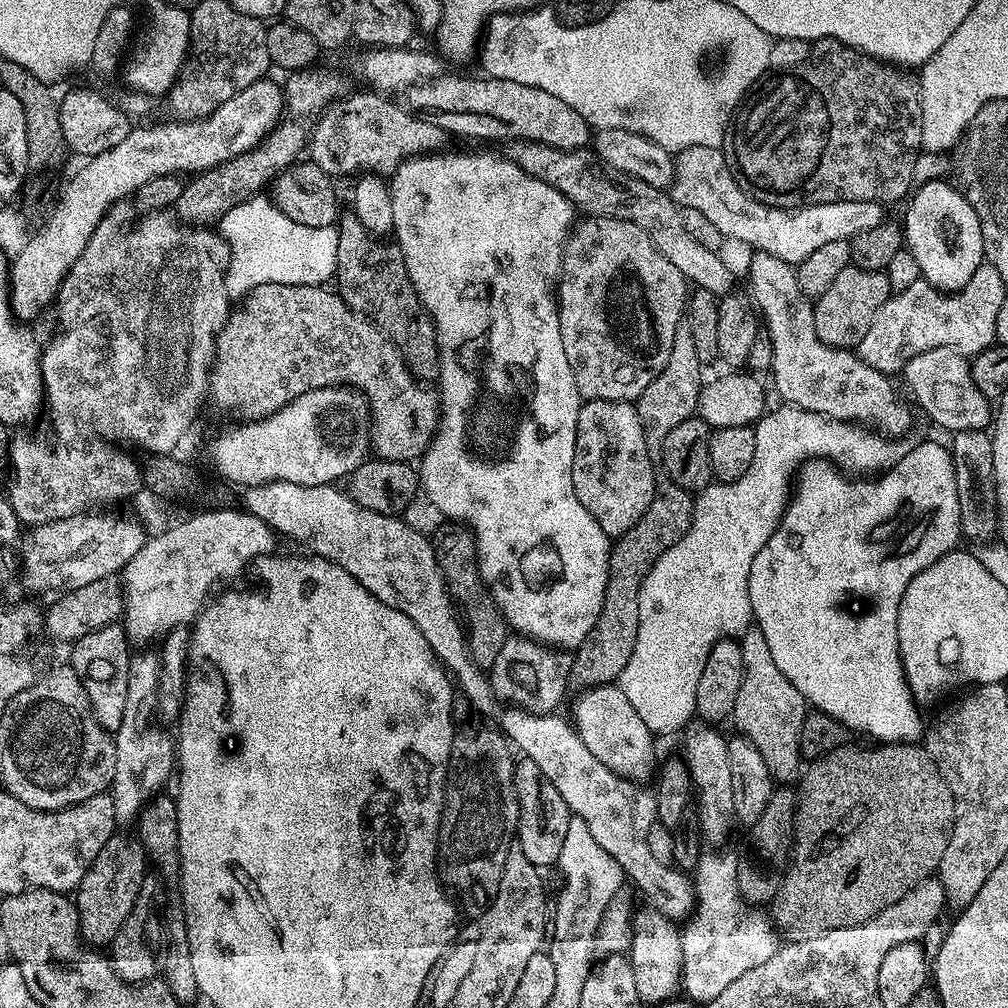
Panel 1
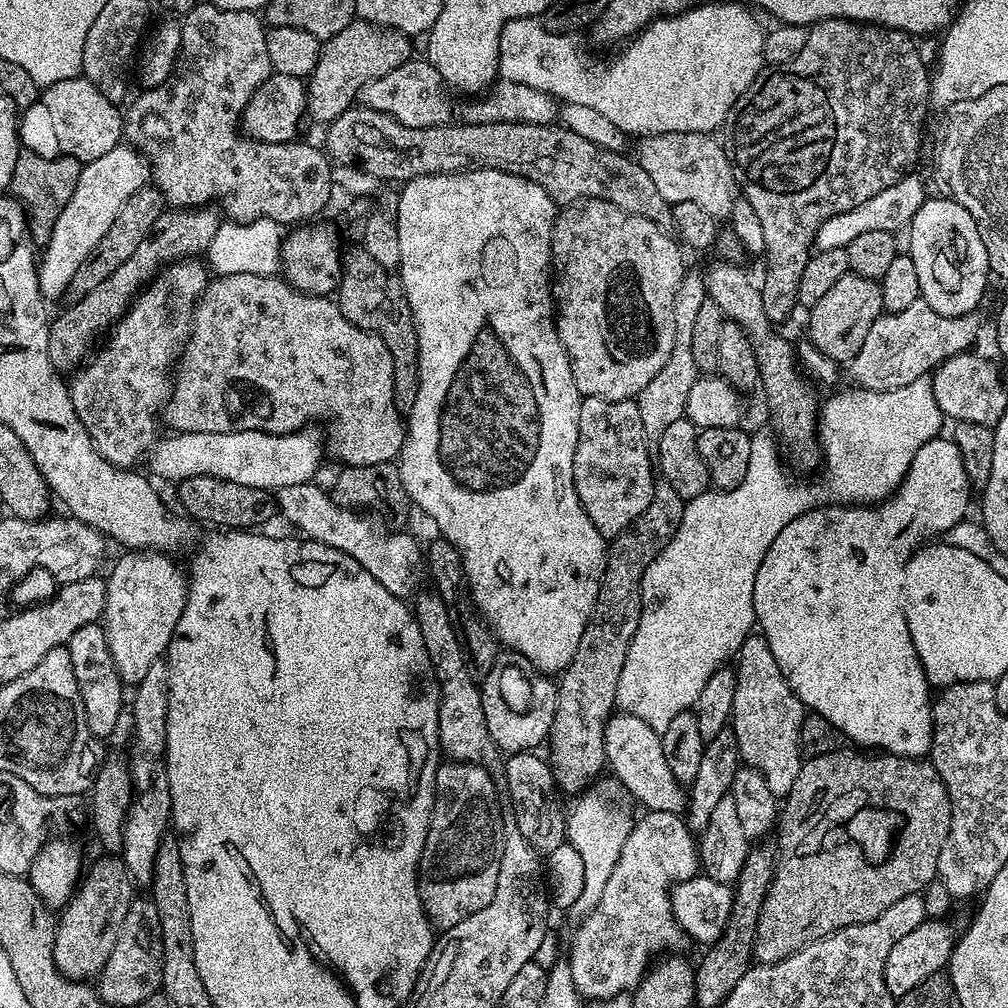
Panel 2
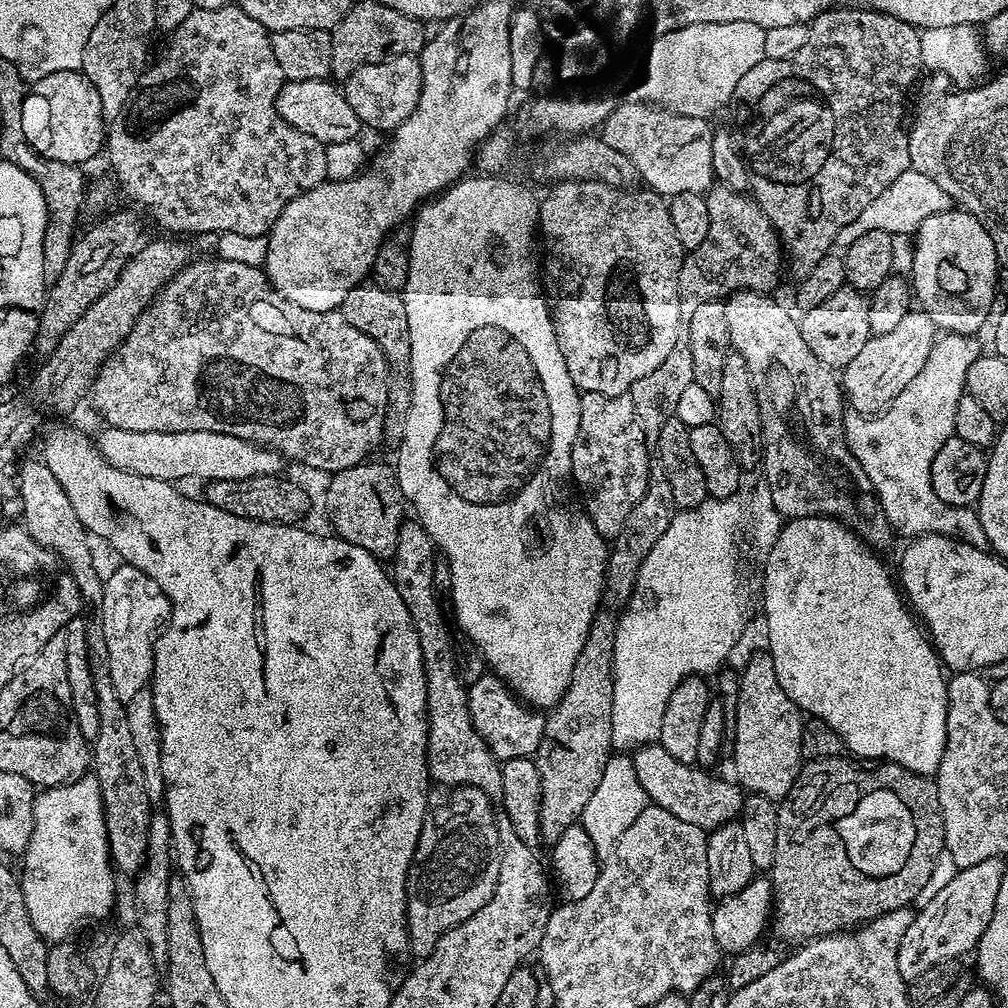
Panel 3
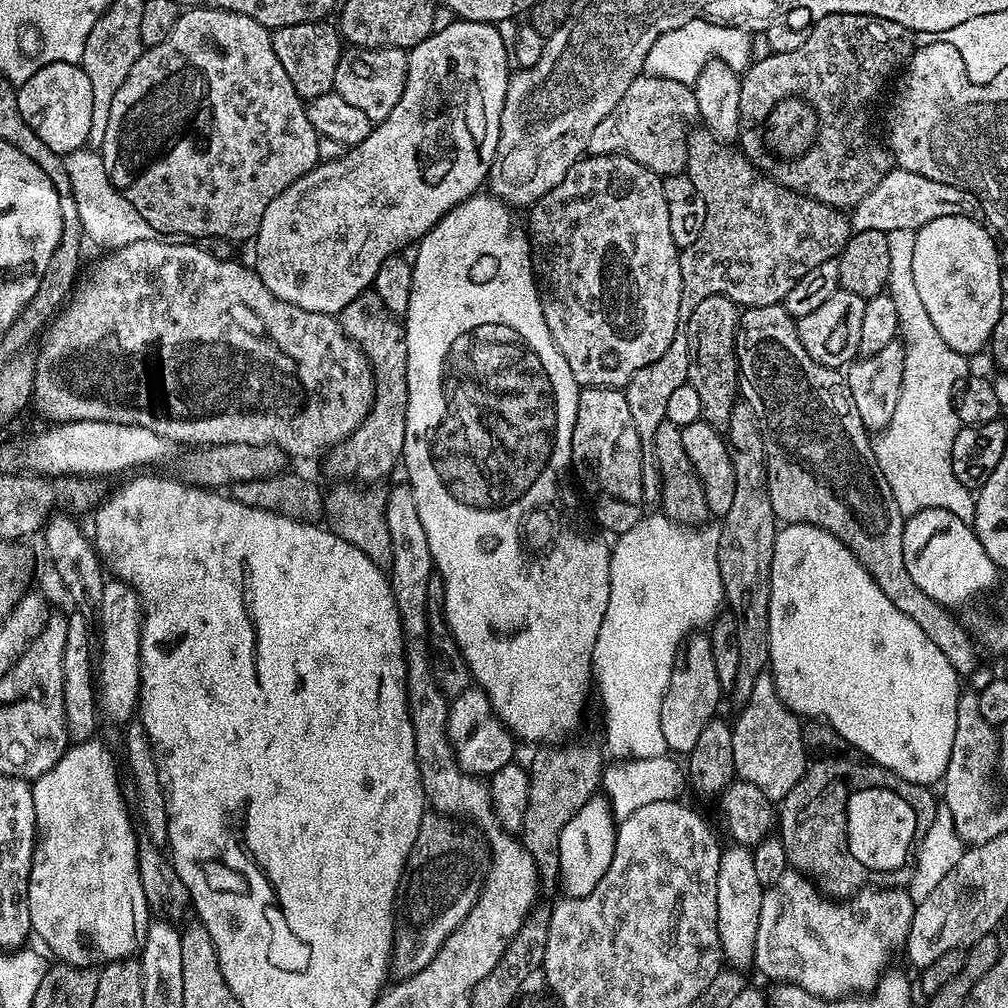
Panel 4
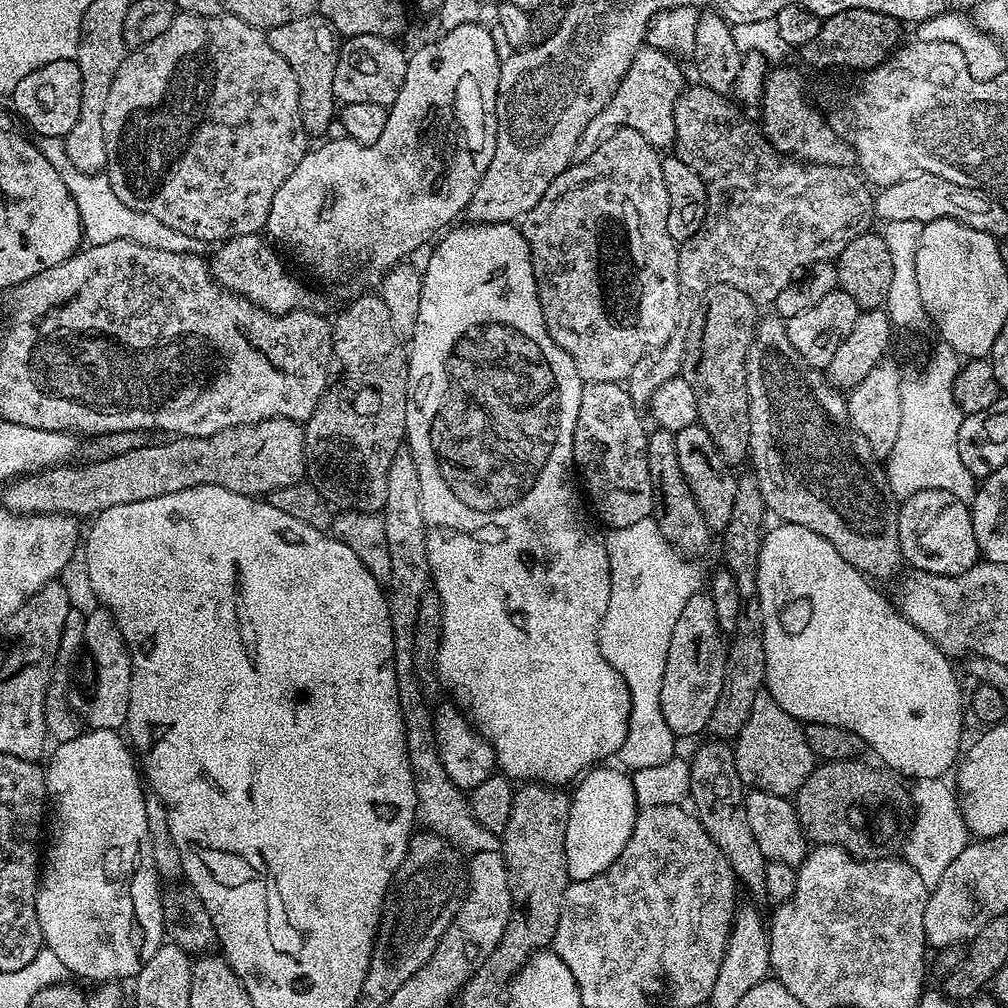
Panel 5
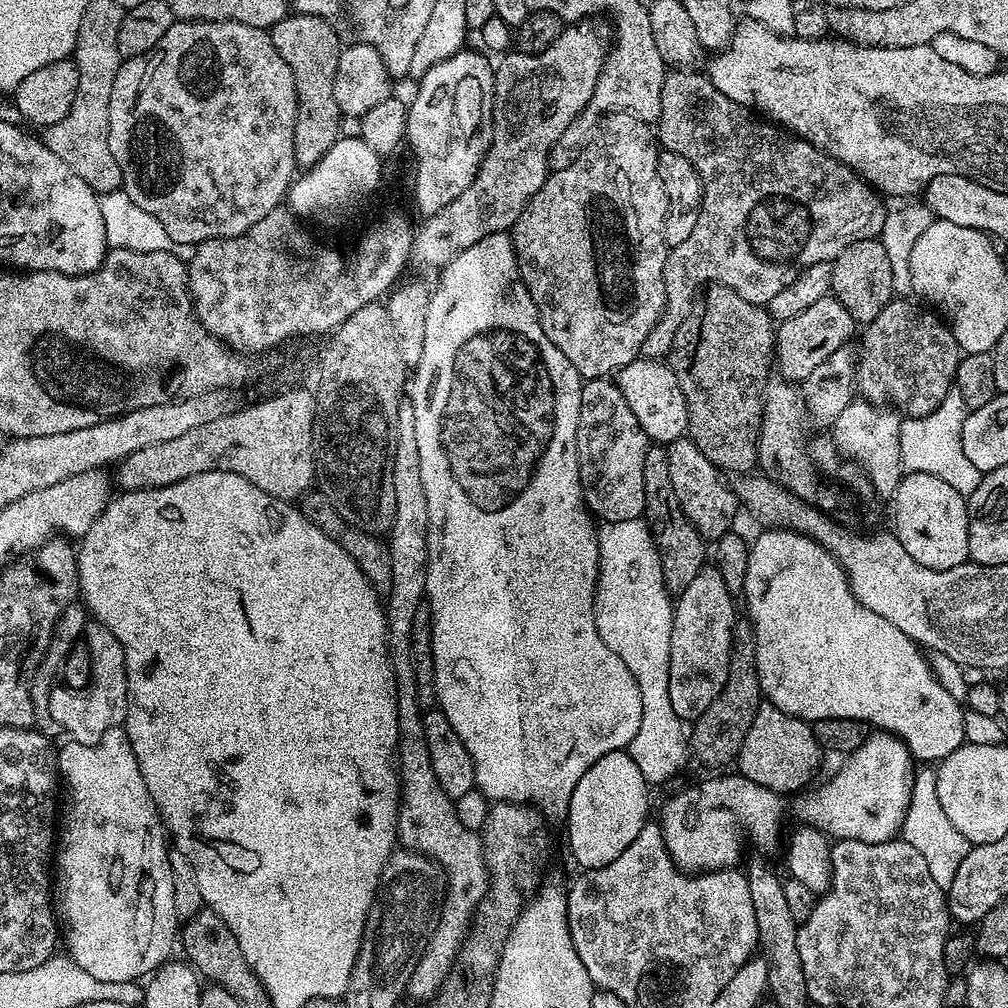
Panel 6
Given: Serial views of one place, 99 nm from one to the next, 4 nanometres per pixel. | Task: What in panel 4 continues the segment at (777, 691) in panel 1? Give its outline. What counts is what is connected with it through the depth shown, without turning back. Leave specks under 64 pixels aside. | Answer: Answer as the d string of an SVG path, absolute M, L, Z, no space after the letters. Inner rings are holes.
M768 674L754 682L748 703L739 711L732 724L736 776L750 782L750 786L758 786L758 790L762 790L768 800L784 800L786 794L798 786L804 776L804 769L810 763L810 757L802 746L801 717L784 705Z

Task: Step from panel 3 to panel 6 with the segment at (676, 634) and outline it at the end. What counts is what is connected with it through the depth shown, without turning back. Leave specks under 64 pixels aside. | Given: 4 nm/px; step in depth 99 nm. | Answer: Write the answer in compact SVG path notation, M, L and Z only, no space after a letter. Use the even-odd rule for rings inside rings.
M647 519L627 520L626 522L604 522L598 528L598 550L600 551L600 578L596 583L596 625L598 634L626 667L634 674L638 690L642 694L642 726L638 734L627 746L627 752L634 758L642 778L649 785L662 784L671 776L676 776L690 760L690 740L686 735L685 721L674 714L670 706L670 634L672 633L673 597L664 581L664 567L660 552L652 541L652 529Z

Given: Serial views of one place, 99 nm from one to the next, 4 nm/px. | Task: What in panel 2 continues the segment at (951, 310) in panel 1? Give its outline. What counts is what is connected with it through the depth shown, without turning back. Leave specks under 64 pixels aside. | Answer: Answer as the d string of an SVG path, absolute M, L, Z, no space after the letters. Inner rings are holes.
M919 298L912 306L897 313L884 312L870 326L862 341L862 350L850 362L857 385L879 394L910 386L910 382L925 379L944 360L967 352L980 332L979 315L943 316L925 300Z

